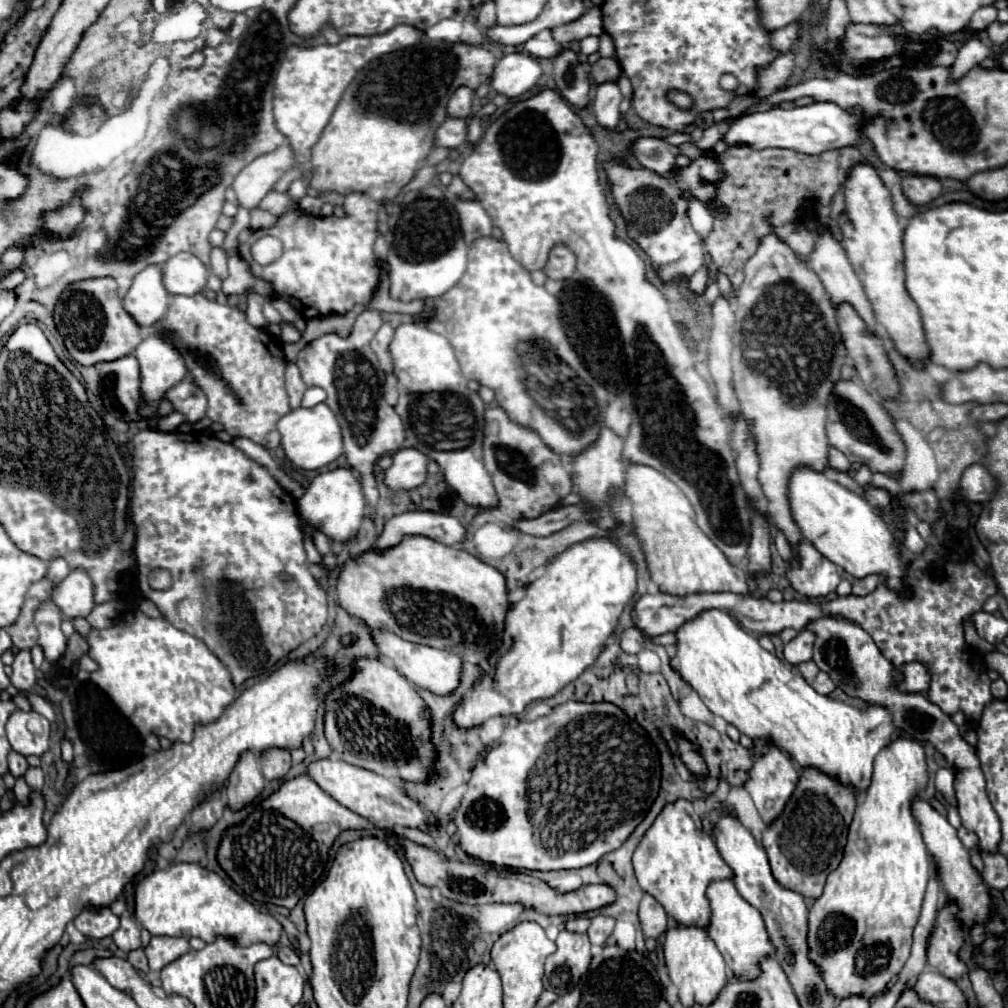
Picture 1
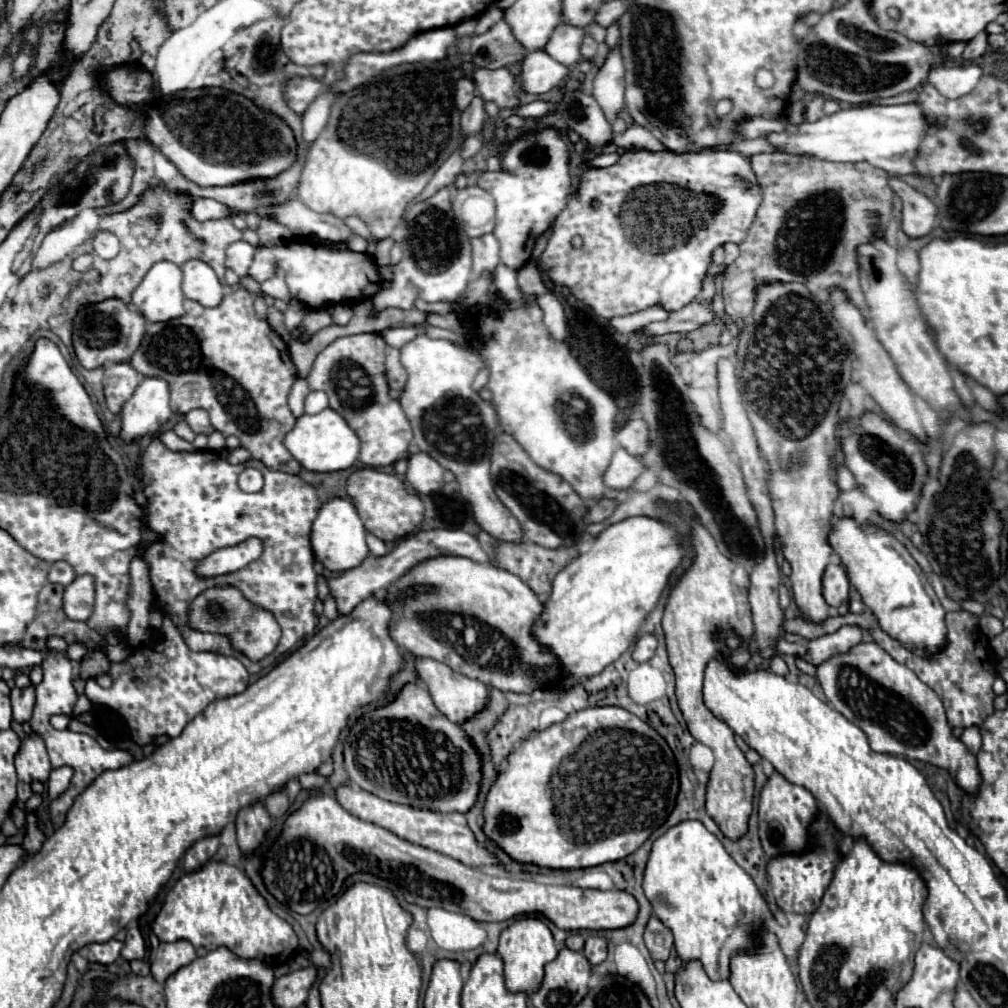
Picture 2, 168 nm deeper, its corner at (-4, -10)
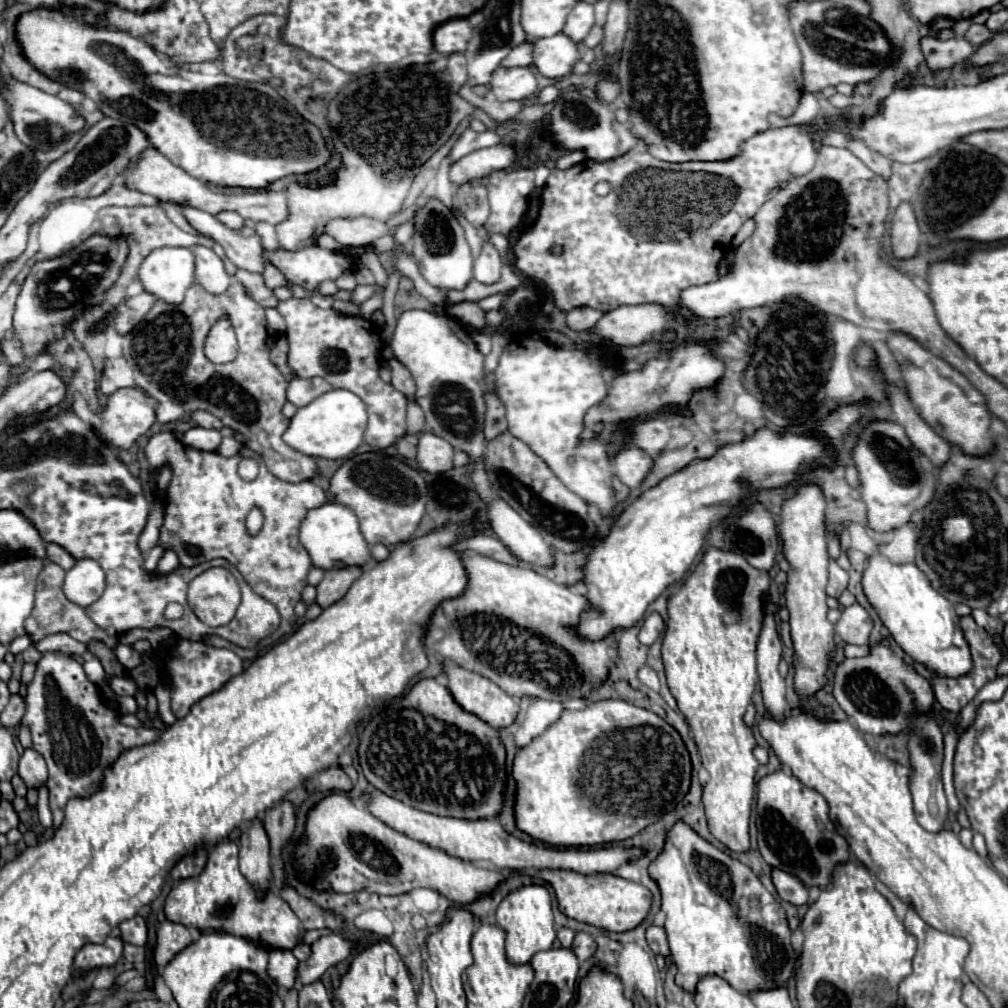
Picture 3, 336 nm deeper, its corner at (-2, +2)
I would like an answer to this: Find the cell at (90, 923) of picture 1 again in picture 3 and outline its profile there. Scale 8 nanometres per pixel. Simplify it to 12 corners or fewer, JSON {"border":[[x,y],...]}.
{"border":[[108,936],[76,952],[76,972],[114,966],[122,956],[122,940]]}

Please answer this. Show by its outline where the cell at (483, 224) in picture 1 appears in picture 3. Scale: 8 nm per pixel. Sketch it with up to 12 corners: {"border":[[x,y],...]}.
{"border":[[482,236],[482,252],[474,260],[474,278],[494,284],[502,262],[490,236]]}

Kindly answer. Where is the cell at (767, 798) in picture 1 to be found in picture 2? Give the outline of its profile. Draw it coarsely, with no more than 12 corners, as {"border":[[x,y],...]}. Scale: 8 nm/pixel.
{"border":[[774,772],[758,800],[766,856],[796,854],[820,806]]}

